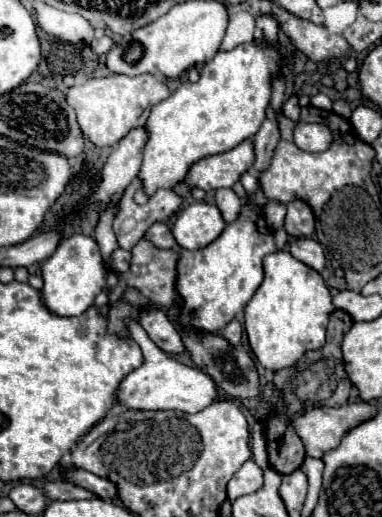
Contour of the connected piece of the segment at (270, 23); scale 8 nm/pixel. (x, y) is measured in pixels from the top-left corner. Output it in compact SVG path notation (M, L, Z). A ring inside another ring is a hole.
M257 16L255 18L257 26L255 26L255 38L259 42L277 42L277 32L279 32L279 24L273 16Z

